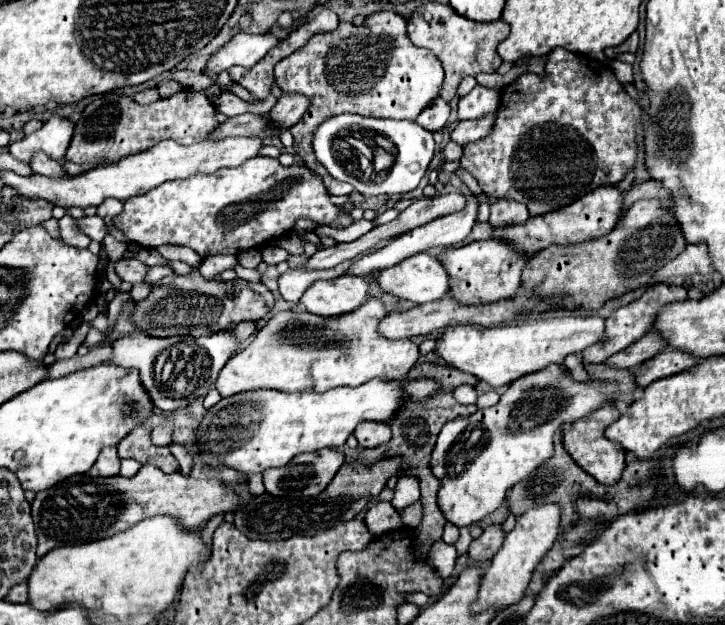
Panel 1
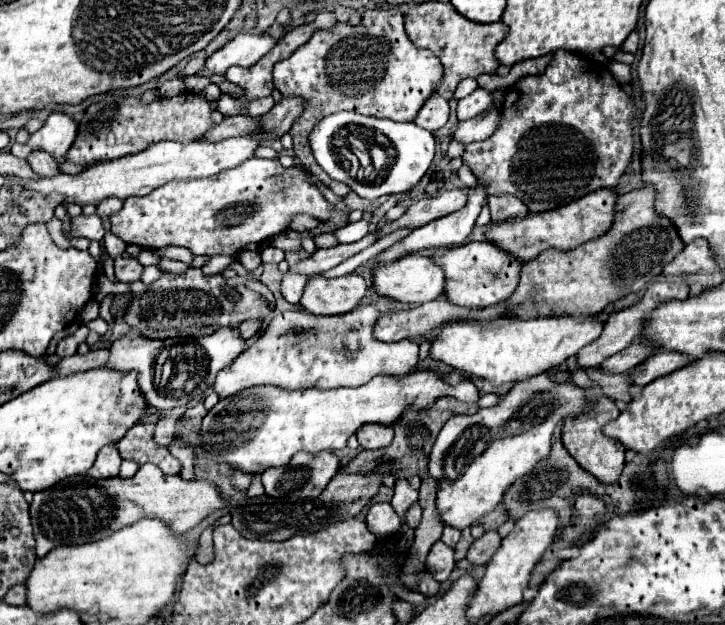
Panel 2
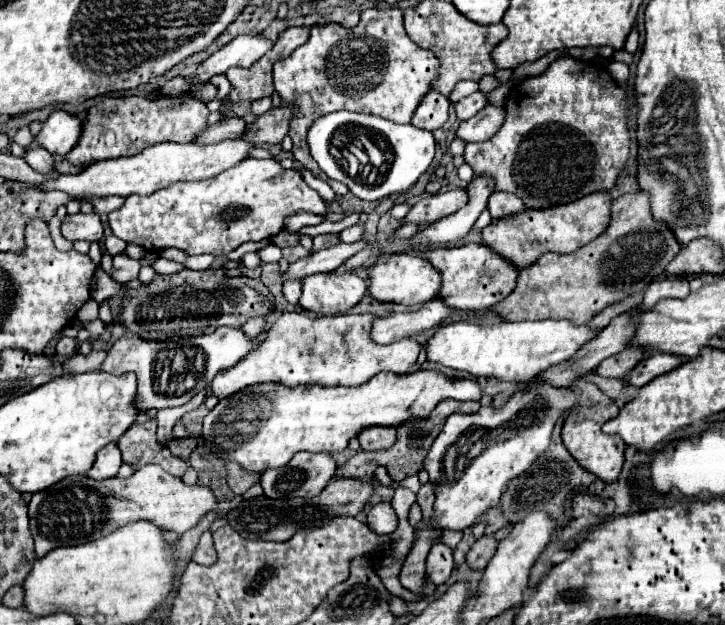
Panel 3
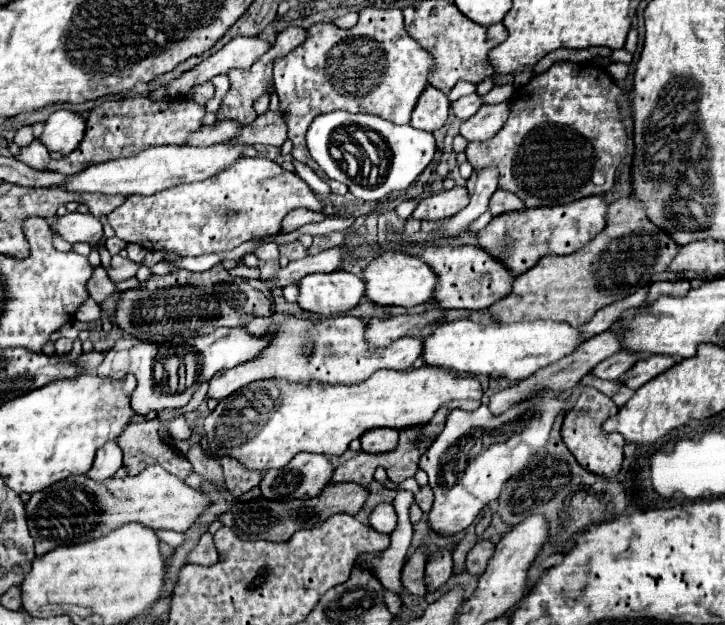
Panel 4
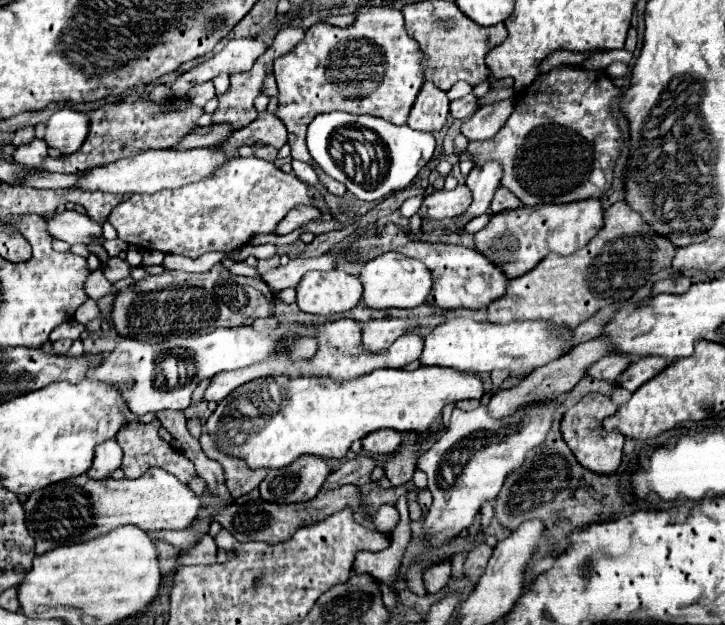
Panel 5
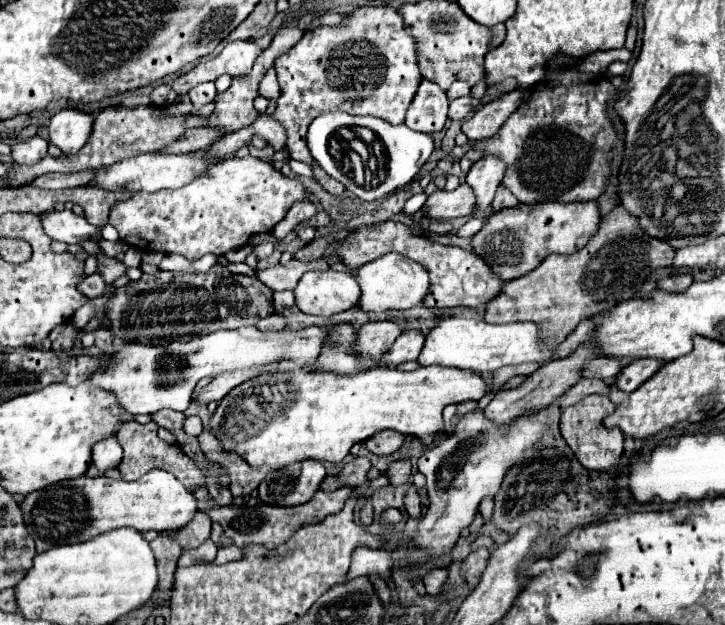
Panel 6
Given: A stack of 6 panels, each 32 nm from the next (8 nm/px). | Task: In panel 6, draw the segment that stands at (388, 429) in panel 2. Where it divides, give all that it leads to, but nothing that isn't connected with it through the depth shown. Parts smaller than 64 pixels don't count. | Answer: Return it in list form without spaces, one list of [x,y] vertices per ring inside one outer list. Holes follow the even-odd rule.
[[[384,430],[384,432],[378,432],[376,436],[372,436],[372,440],[366,440],[366,448],[372,454],[378,454],[378,456],[390,456],[402,446],[404,438],[406,436],[400,434],[400,432]]]

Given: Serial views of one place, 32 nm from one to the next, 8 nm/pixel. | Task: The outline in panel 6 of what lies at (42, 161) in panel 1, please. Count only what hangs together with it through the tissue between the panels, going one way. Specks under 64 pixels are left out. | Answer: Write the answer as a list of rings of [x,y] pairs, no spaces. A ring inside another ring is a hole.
[[[40,136],[22,140],[12,144],[12,158],[18,164],[36,164],[36,160],[42,160],[46,156],[48,142]]]

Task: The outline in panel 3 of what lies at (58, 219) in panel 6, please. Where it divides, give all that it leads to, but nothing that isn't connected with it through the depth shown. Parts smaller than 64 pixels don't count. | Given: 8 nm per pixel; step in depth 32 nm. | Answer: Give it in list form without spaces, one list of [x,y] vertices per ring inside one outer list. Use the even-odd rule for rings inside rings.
[[[66,214],[62,218],[60,232],[70,242],[76,242],[76,240],[100,242],[104,238],[102,222],[94,214]]]

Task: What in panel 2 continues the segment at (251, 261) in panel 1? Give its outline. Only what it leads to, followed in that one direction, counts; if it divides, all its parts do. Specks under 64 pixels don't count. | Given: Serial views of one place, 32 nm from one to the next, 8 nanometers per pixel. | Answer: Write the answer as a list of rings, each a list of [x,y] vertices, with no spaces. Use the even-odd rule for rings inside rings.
[[[242,252],[238,260],[240,260],[240,264],[242,264],[246,270],[256,270],[256,268],[262,264],[258,252]]]

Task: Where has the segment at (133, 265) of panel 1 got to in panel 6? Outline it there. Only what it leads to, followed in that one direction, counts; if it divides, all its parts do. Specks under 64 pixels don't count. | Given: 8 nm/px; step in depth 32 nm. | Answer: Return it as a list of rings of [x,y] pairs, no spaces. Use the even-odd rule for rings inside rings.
[[[96,254],[96,260],[98,260],[98,274],[102,276],[102,280],[106,284],[112,284],[118,276],[126,274],[126,266],[114,258],[108,258],[104,254]]]

